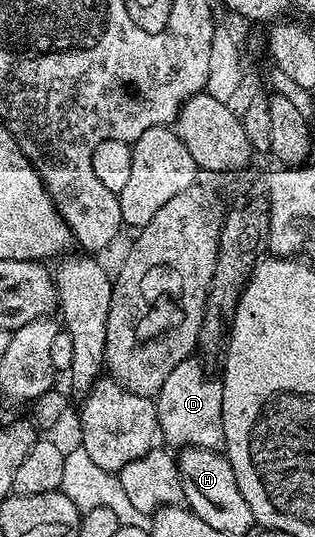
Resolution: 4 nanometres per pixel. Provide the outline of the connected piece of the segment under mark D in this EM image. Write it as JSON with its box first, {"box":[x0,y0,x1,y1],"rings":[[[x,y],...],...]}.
{"box":[156,357,226,450],"rings":[[[197,357],[186,358],[160,387],[156,395],[158,407],[158,429],[161,437],[171,442],[171,447],[195,446],[205,450],[218,450],[226,441],[222,423],[222,401],[224,392],[217,377],[209,378],[206,370],[197,362]]]}

